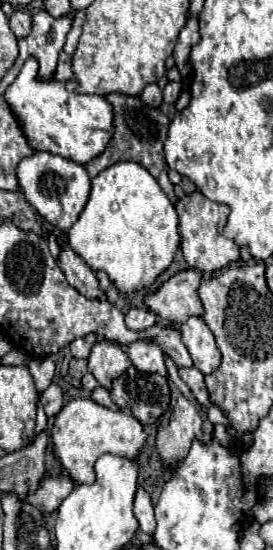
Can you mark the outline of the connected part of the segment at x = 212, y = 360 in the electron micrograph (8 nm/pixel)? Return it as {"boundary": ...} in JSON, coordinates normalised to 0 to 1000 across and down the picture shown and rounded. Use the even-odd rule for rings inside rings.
{"boundary":[[[700,575],[663,593],[663,618],[685,629],[685,636],[707,651],[707,665],[722,673],[736,673],[744,680],[766,680],[802,665],[810,640],[788,625],[788,611],[773,607],[773,600],[758,596],[758,589],[736,578]]]}

